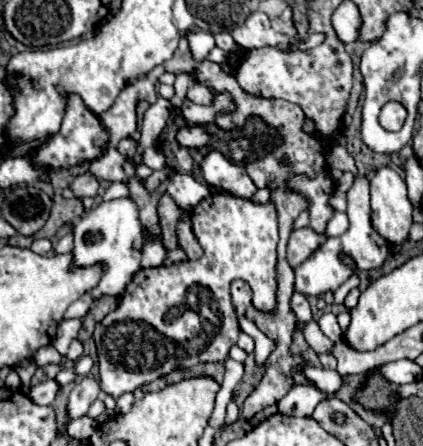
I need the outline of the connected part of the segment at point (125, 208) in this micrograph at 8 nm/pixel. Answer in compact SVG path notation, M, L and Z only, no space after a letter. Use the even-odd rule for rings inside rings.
M116 198L108 202L100 202L90 212L86 212L80 222L74 224L74 266L90 266L96 262L104 264L104 276L100 284L86 292L80 300L76 300L64 314L64 318L84 318L92 306L92 300L100 296L122 296L124 288L132 280L132 276L142 268L140 248L142 248L142 224L136 202L126 198Z

